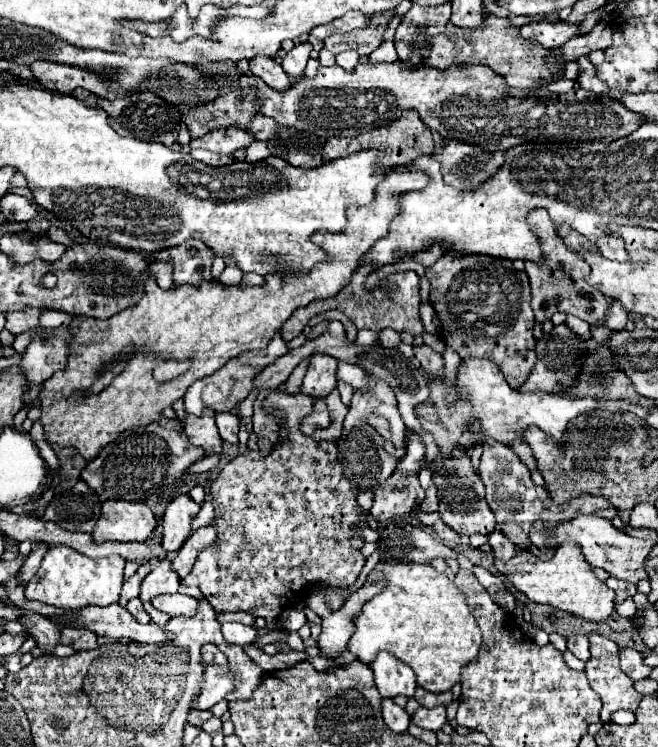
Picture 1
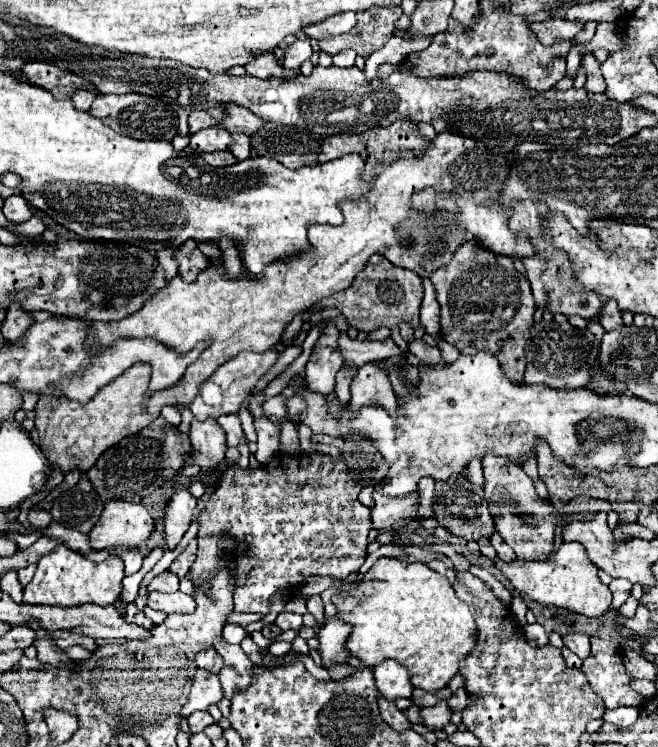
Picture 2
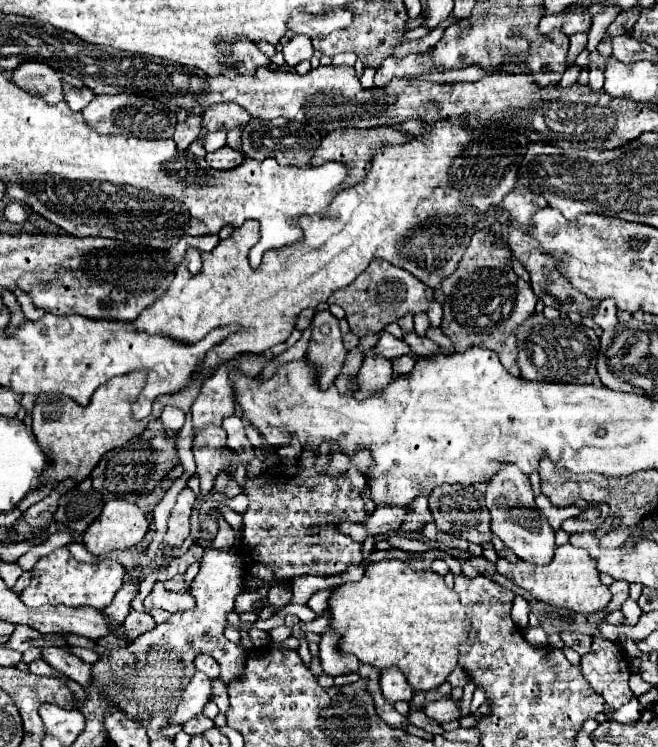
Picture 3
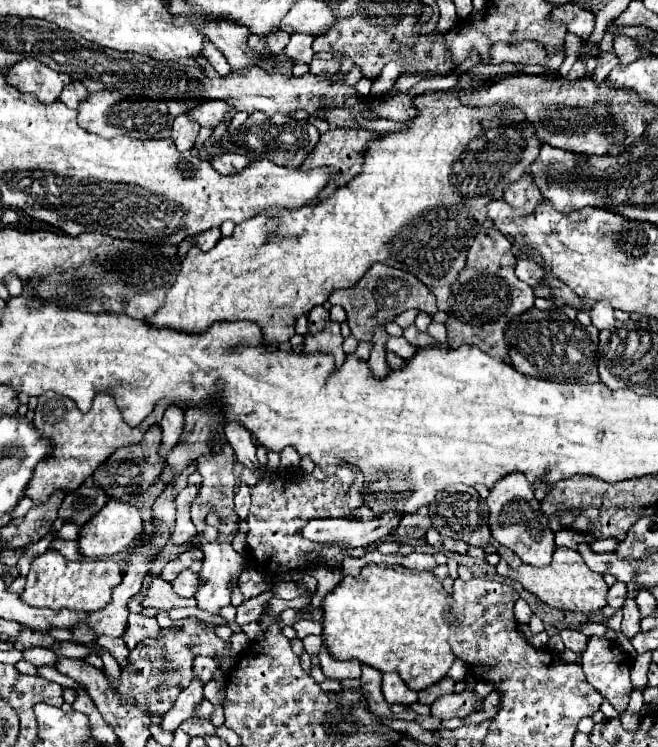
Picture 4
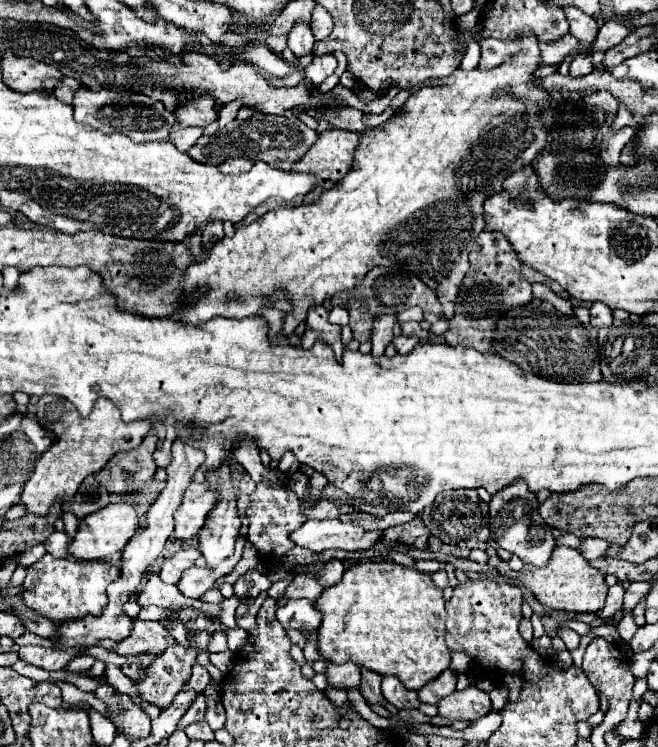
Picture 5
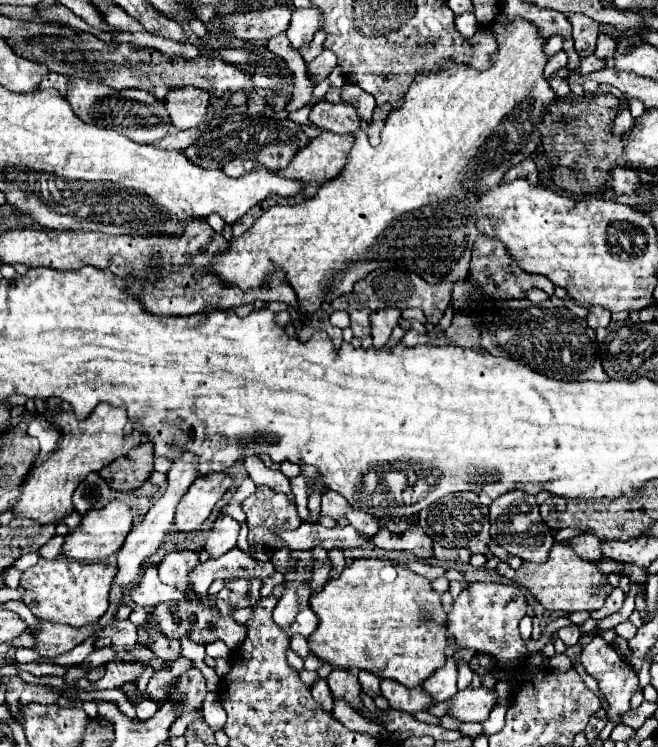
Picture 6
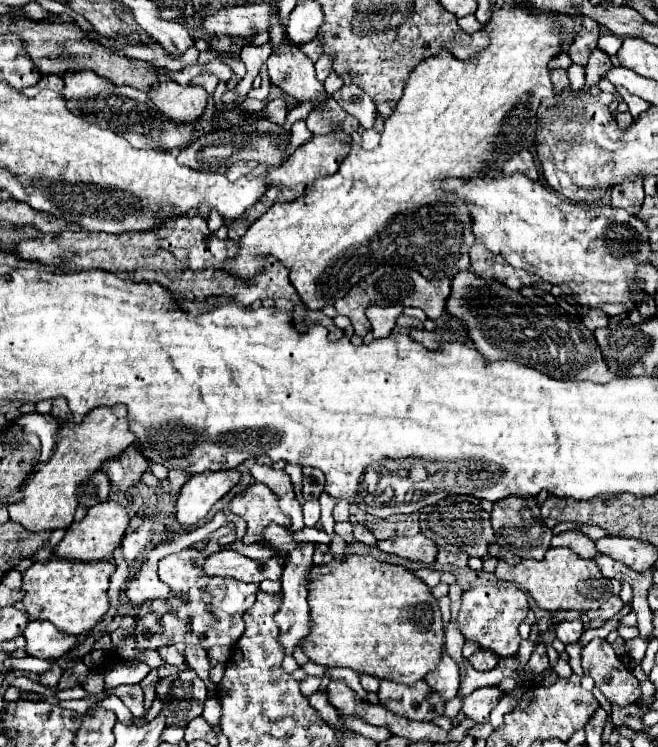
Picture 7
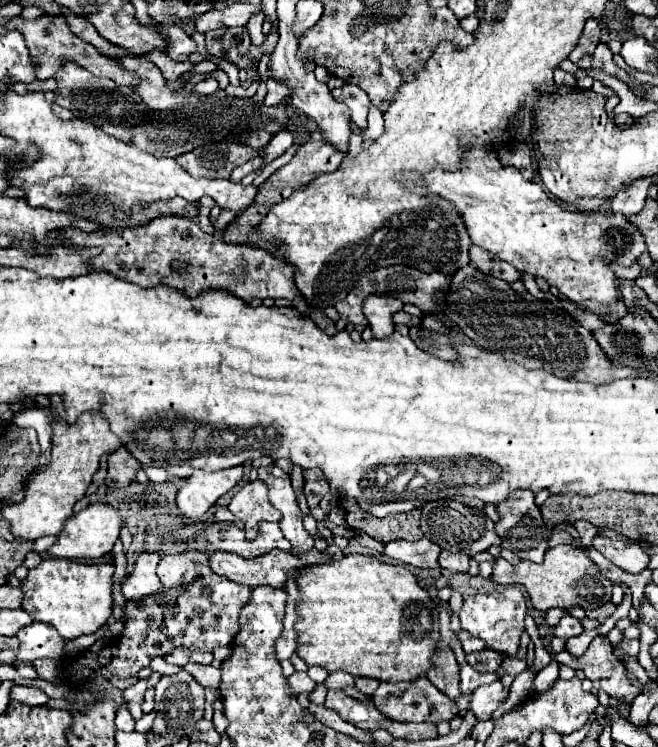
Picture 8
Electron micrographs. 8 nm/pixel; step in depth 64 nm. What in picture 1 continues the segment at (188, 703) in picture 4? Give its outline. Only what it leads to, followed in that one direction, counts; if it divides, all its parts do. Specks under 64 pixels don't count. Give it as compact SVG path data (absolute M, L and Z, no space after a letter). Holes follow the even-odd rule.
M204 666L204 680L200 684L200 694L192 702L196 710L210 710L214 704L224 700L224 696L234 688L234 680L228 676L226 666Z

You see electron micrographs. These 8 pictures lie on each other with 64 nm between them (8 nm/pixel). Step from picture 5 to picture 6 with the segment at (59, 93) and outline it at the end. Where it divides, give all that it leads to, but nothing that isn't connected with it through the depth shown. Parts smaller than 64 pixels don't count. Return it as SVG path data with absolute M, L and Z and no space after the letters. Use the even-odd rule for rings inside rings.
M48 74L48 76L44 76L44 80L40 82L40 88L42 88L42 90L44 90L44 88L56 88L62 96L66 96L66 92L68 92L68 78L62 76L62 74Z

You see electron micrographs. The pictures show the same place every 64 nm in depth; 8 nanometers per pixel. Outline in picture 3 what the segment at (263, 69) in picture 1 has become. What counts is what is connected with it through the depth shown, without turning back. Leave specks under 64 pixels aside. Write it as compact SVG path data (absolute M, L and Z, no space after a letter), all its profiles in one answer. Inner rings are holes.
M238 36L236 40L232 40L230 58L232 62L236 62L236 70L240 74L254 74L256 68L270 66L270 58L266 58L258 50L258 46L254 46L250 40L244 40L244 36Z

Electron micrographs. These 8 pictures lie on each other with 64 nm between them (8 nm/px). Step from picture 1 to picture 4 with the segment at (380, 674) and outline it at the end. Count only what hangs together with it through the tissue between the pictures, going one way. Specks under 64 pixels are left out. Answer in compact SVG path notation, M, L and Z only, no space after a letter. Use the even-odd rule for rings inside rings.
M396 672L382 676L382 692L384 692L384 698L386 698L388 704L410 706L410 704L418 702L416 692L410 690Z

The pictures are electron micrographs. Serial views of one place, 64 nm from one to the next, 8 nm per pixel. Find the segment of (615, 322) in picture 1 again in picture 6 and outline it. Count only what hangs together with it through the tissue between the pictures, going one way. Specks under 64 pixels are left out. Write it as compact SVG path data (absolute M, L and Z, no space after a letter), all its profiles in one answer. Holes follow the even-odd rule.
M592 306L588 308L588 316L586 316L586 322L590 328L600 328L600 326L608 326L610 324L610 312L600 308L600 306Z

